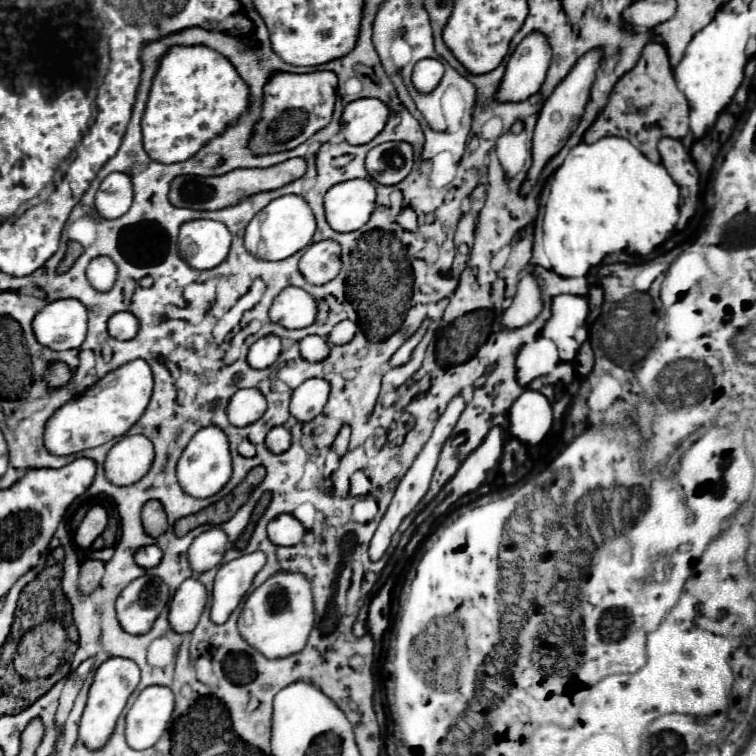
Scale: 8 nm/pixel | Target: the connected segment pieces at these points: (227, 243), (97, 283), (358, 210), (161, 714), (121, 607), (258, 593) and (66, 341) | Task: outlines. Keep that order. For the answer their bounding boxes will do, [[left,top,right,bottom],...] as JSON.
[[177,219,231,269],[87,257,117,291],[325,179,375,233],[125,687,175,749],[117,575,169,635],[239,571,315,659],[33,299,87,349]]

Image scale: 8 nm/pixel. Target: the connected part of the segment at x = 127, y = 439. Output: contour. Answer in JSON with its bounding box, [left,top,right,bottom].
[105,435,153,485]

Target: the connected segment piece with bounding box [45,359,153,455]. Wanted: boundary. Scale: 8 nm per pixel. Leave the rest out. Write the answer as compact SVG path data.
M135 359L89 387L81 397L65 403L45 427L45 447L53 455L71 455L125 435L143 415L153 391L153 375L143 359Z

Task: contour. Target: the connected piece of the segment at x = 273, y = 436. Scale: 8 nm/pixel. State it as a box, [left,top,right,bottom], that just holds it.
[267,425,291,453]

